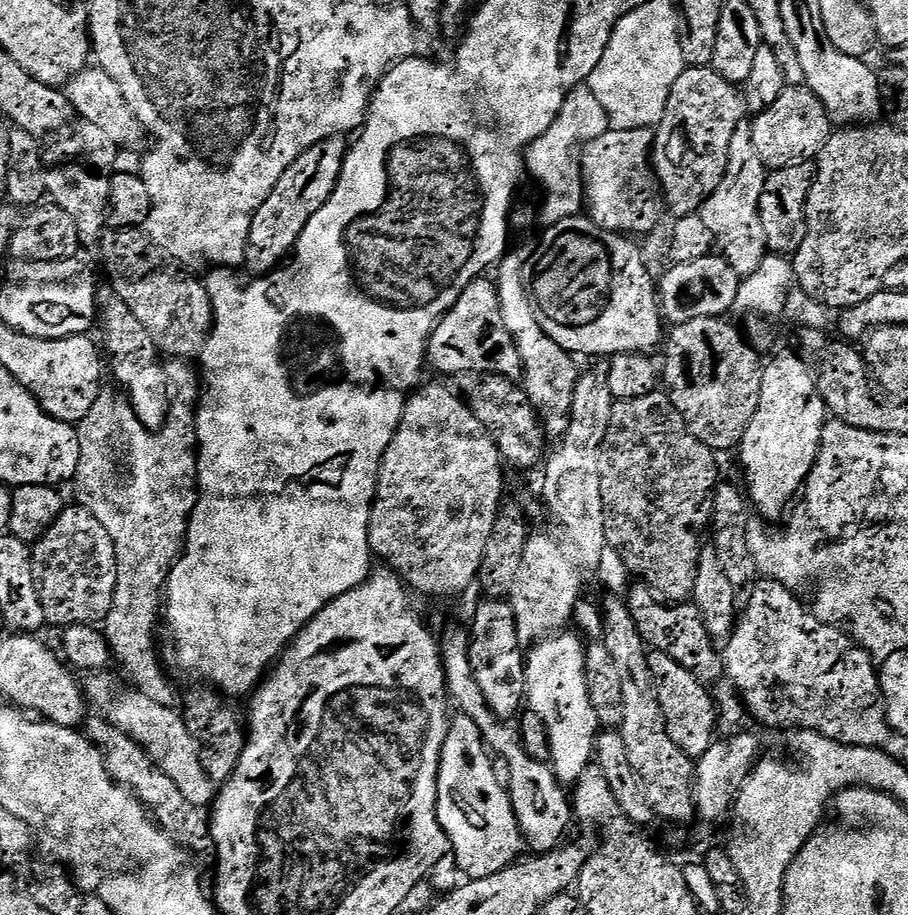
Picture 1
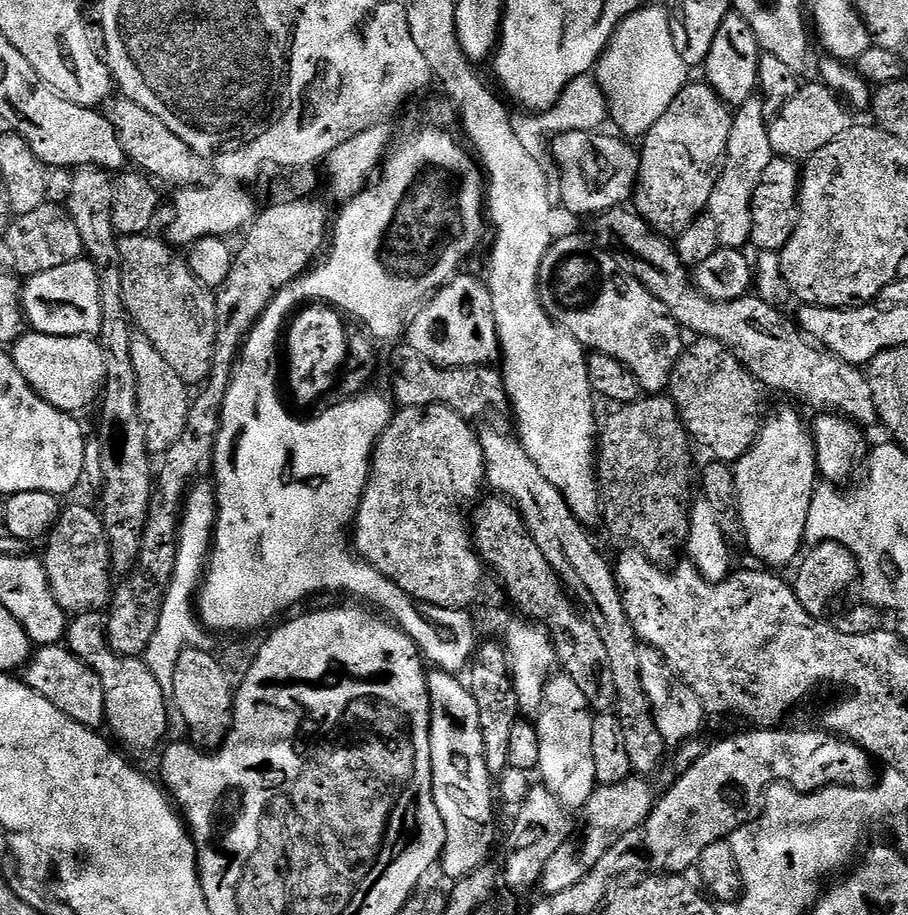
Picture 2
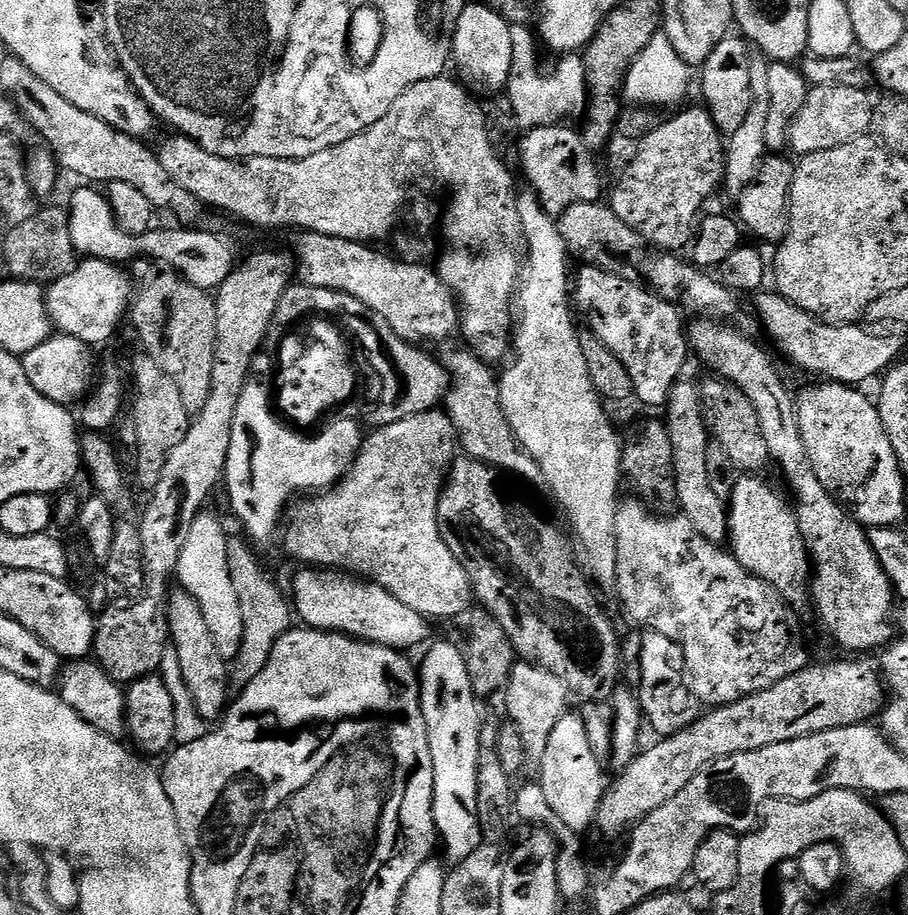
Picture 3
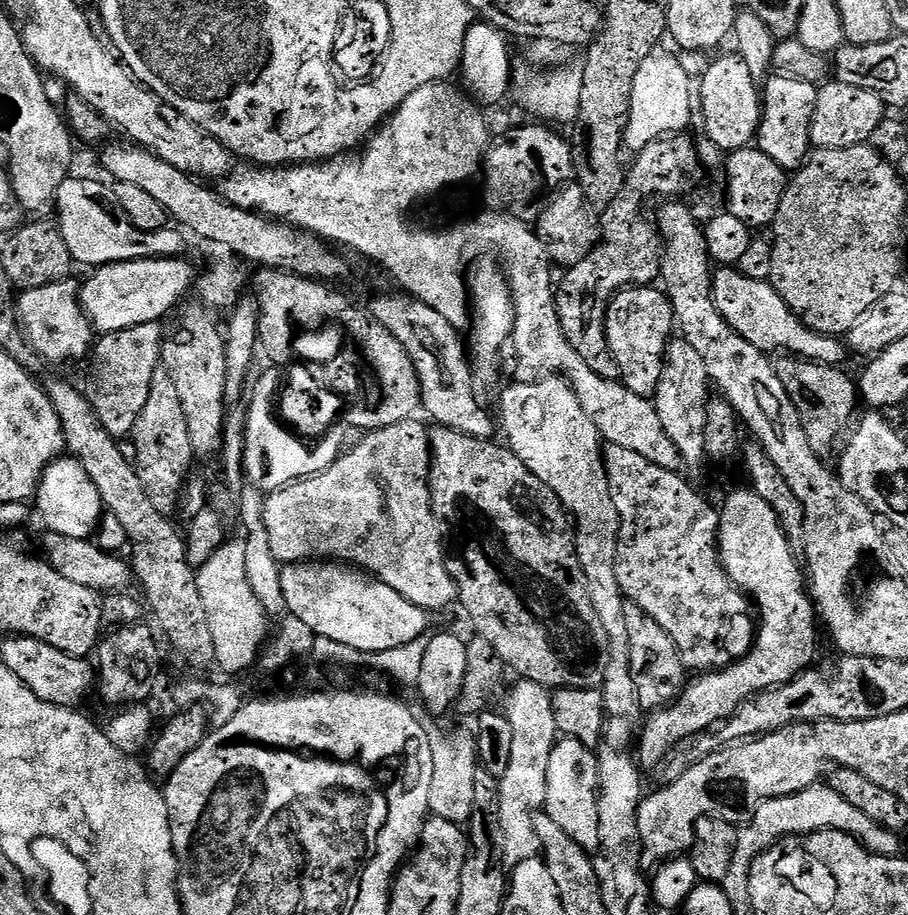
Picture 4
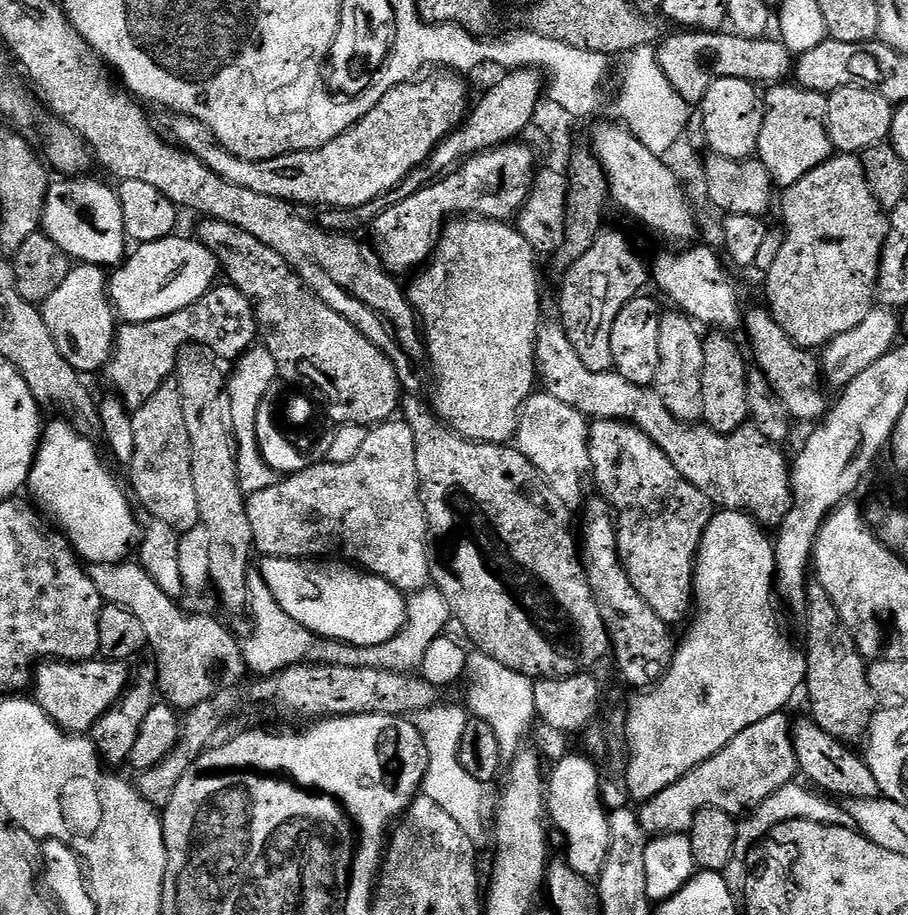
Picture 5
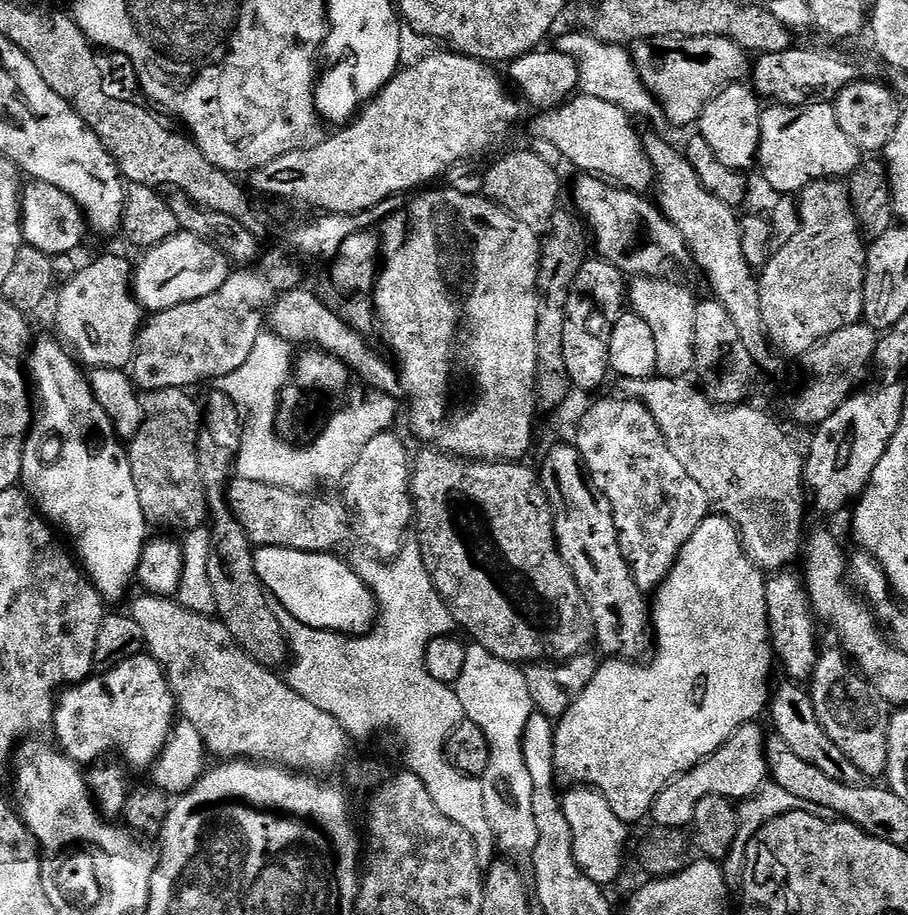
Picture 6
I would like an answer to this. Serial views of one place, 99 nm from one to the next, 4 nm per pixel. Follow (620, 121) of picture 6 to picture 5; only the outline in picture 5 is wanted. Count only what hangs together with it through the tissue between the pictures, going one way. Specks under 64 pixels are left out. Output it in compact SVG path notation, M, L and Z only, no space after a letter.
M616 122L598 125L592 132L592 140L590 147L608 179L611 203L641 220L658 235L680 244L676 246L691 245L698 236L695 214L684 195L683 186L663 165L661 157L651 153L628 128Z

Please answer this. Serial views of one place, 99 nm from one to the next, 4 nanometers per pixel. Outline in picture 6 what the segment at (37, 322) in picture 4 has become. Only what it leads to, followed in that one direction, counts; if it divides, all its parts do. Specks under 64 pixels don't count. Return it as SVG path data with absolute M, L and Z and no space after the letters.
M100 256L93 264L88 264L84 269L83 268L84 265L67 281L67 283L65 283L69 284L66 285L64 289L62 289L63 287L59 289L59 292L61 291L60 301L56 304L56 328L60 331L60 333L58 333L59 339L71 349L81 365L87 366L87 364L89 364L89 369L127 369L132 363L132 357L136 354L136 337L140 335L140 329L146 319L145 313L142 311L140 304L137 302L134 295L134 264L131 264L124 256Z

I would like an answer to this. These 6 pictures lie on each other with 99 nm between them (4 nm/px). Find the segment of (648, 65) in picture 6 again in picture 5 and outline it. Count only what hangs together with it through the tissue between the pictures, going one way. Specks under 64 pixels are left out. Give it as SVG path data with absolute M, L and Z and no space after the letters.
M680 30L677 31L677 36L665 35L659 41L656 54L662 73L666 74L671 86L689 106L699 105L704 99L706 90L710 90L710 86L718 78L742 78L753 82L765 80L765 85L775 86L787 81L793 75L793 53L788 51L788 47L779 38L751 40L745 36L737 36L729 34L727 31L725 32L724 30Z

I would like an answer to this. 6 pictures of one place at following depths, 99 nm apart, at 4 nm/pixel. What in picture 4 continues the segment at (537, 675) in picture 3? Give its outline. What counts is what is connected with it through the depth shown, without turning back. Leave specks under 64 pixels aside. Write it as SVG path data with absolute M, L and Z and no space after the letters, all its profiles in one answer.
M517 679L515 683L508 696L506 709L510 722L510 762L506 765L506 774L498 778L500 797L495 810L500 836L498 852L501 857L504 855L503 867L508 870L541 851L534 820L546 802L546 773L550 767L550 754L558 739L552 692L538 682Z

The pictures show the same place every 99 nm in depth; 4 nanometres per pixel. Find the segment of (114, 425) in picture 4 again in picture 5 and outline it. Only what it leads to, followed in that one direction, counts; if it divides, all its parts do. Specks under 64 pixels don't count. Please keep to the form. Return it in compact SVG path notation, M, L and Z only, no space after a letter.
M227 282L212 287L198 302L178 310L174 314L166 314L166 318L154 318L150 322L137 324L121 323L116 329L116 342L112 345L112 356L102 369L102 376L112 383L111 391L118 396L129 410L141 408L166 383L173 379L176 361L181 351L189 346L199 346L207 350L217 361L235 362L257 343L256 314L252 301L248 300L233 284Z

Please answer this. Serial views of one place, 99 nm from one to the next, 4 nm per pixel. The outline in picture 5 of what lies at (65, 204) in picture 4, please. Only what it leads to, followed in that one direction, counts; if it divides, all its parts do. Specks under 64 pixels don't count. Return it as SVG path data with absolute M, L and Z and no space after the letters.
M60 178L49 183L42 231L58 246L62 246L69 258L76 262L116 266L125 259L124 223L120 213L120 203L113 185L102 184L85 178Z

